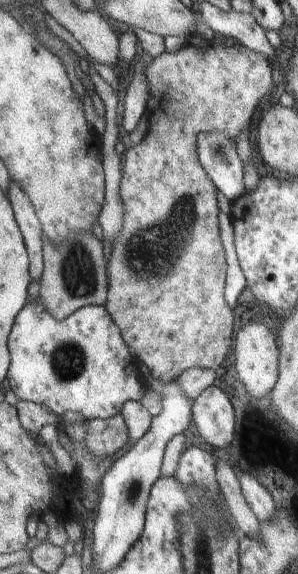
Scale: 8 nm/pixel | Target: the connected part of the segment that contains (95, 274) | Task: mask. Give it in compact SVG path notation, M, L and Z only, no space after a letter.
M90 230L72 231L61 243L56 245L48 234L43 235L45 245L46 271L42 277L40 299L48 309L61 320L65 320L79 309L86 306L105 306L109 298L109 262L104 255L102 240Z

